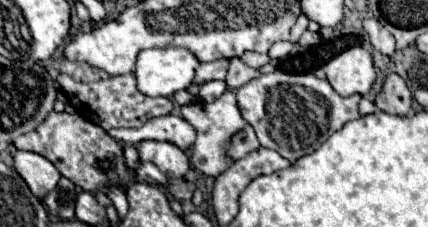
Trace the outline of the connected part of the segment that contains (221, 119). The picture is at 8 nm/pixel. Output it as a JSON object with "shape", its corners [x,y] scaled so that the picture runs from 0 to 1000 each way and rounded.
{"shape":[[[528,401],[519,427],[509,427],[500,454],[449,454],[425,471],[425,515],[458,568],[463,604],[444,683],[444,718],[453,744],[486,780],[514,771],[514,753],[528,753],[547,709],[533,700],[533,630],[551,577],[565,577],[575,559],[575,533],[561,507],[551,419],[542,401]]]}

